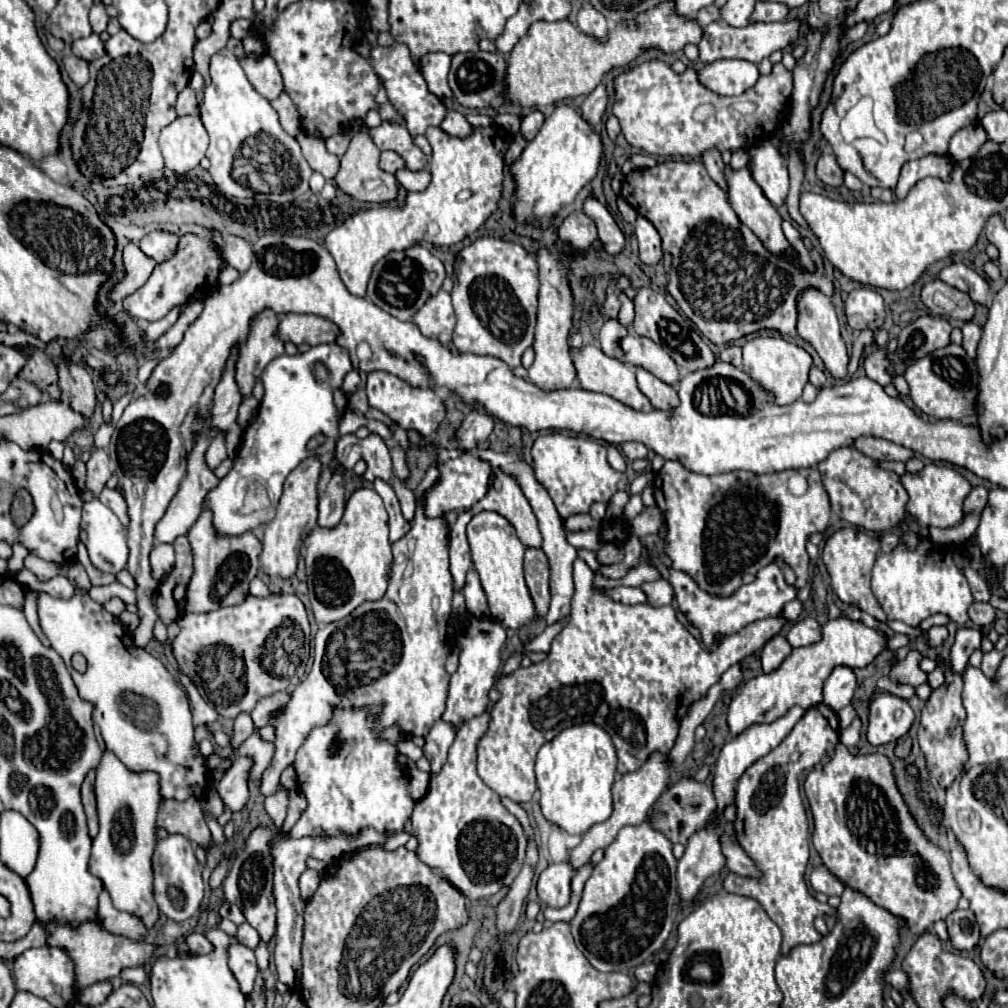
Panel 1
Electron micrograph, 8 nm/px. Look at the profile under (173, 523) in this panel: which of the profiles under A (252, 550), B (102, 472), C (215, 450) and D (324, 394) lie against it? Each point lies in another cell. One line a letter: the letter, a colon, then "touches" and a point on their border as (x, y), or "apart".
A: touches (194, 523)
B: apart
C: touches (204, 455)
D: touches (209, 492)

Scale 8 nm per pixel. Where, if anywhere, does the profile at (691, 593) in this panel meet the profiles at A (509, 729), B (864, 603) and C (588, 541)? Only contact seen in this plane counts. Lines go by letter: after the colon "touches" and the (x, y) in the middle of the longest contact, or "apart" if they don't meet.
A: touches (751, 622)
B: apart
C: apart

